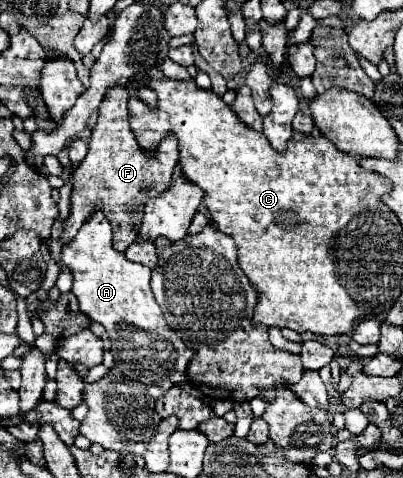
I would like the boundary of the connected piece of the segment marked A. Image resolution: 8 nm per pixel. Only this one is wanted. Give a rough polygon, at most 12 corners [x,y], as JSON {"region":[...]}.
{"region":[[95,212],[63,248],[79,310],[115,368],[187,384],[195,352],[169,328],[151,270],[113,250]]}

